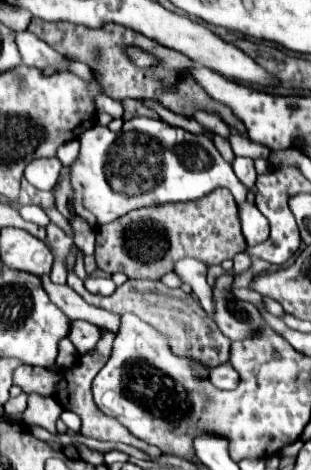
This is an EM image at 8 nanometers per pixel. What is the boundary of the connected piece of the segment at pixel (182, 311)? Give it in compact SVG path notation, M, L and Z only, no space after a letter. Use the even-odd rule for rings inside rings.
M70 252L66 258L67 284L92 306L112 310L114 314L120 314L120 316L124 312L132 312L132 314L140 316L144 322L148 322L150 326L154 326L158 332L162 332L168 338L168 344L176 356L192 358L194 362L208 366L208 370L228 362L230 340L218 330L216 322L204 312L204 308L190 294L182 292L180 288L168 288L160 280L156 280L156 282L152 282L152 280L126 280L122 286L116 288L116 292L112 296L88 294L83 281L74 273L73 267L74 252Z

